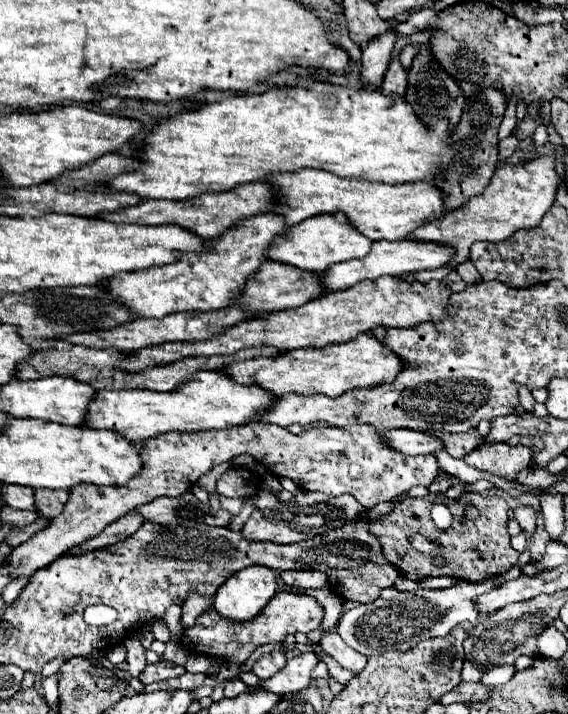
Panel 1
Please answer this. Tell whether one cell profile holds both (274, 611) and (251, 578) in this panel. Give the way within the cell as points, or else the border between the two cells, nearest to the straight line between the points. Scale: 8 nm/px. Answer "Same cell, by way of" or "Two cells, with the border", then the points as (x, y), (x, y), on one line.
Two cells, with the border (213, 607), (222, 617), (239, 622), (248, 622), (251, 618), (256, 618), (259, 612), (267, 605), (267, 602), (281, 590)

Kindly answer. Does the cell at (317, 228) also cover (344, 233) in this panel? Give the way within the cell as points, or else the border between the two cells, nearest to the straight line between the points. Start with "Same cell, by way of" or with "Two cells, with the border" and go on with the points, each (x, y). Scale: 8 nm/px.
Same cell, by way of (331, 229)

